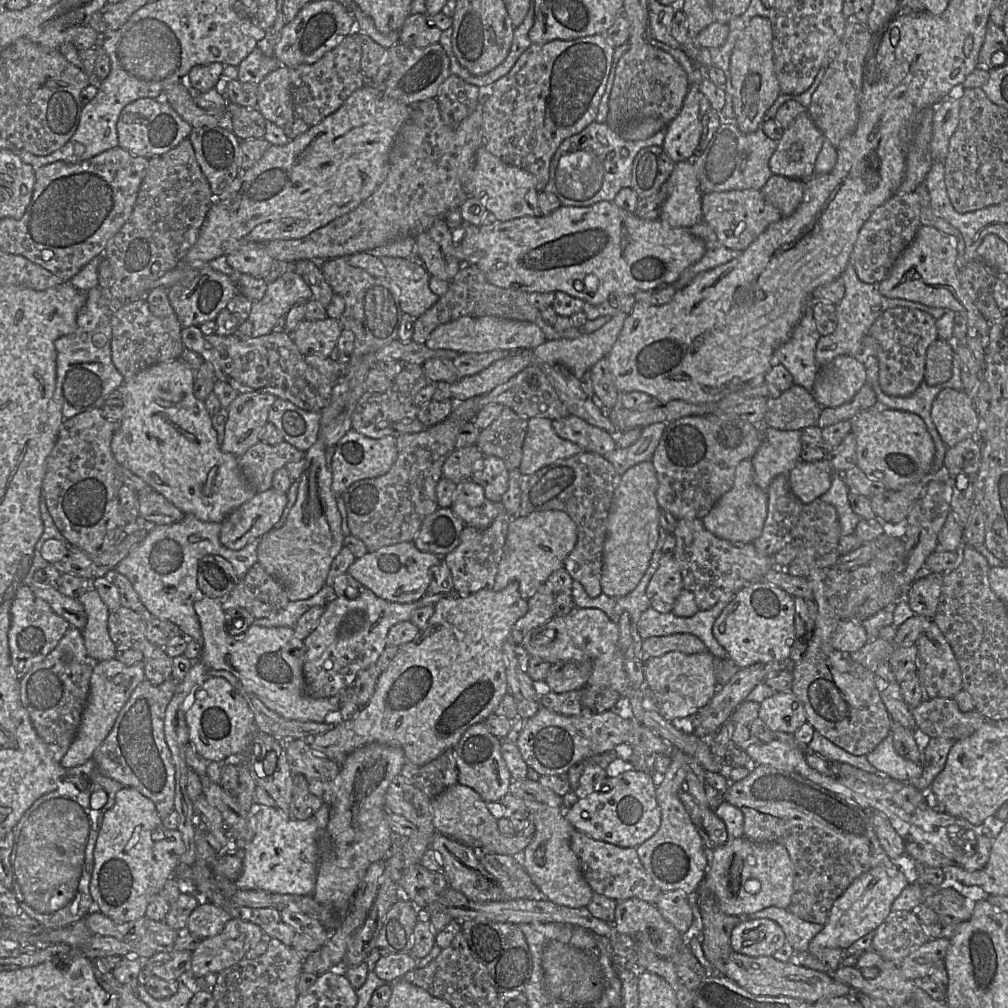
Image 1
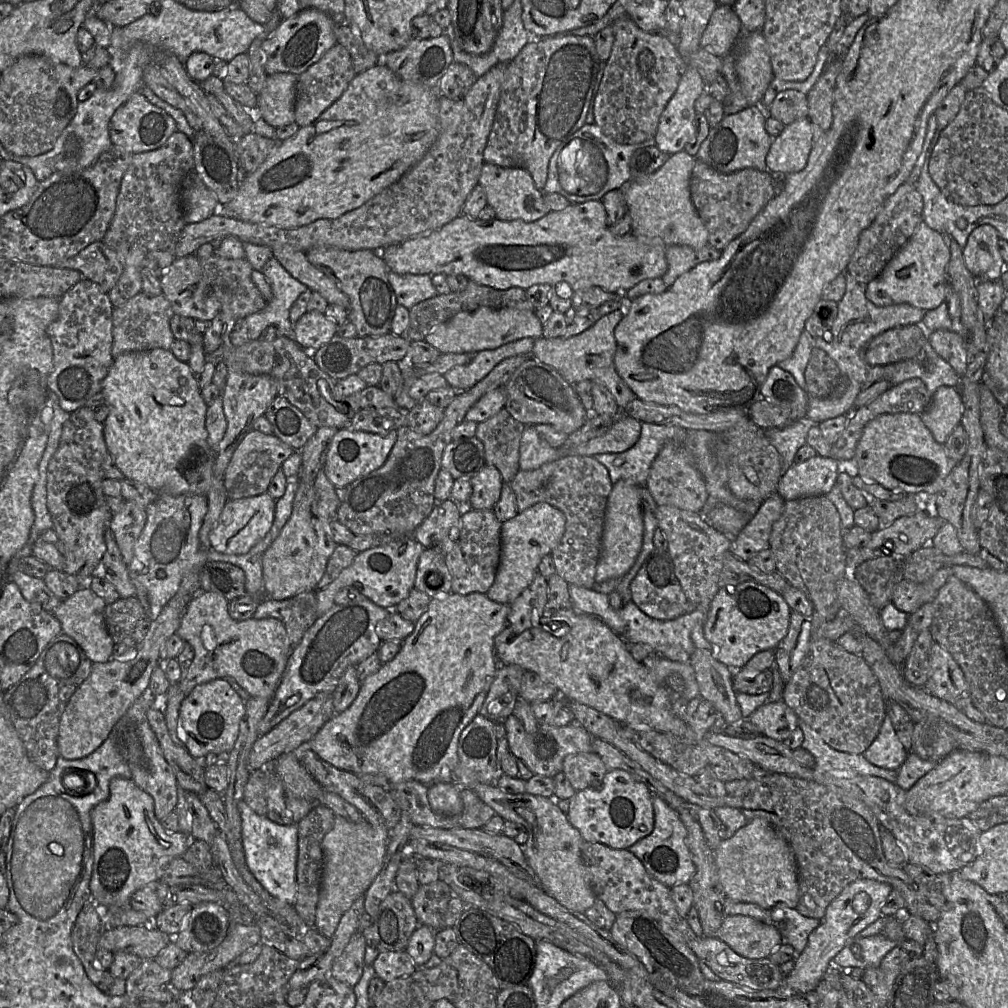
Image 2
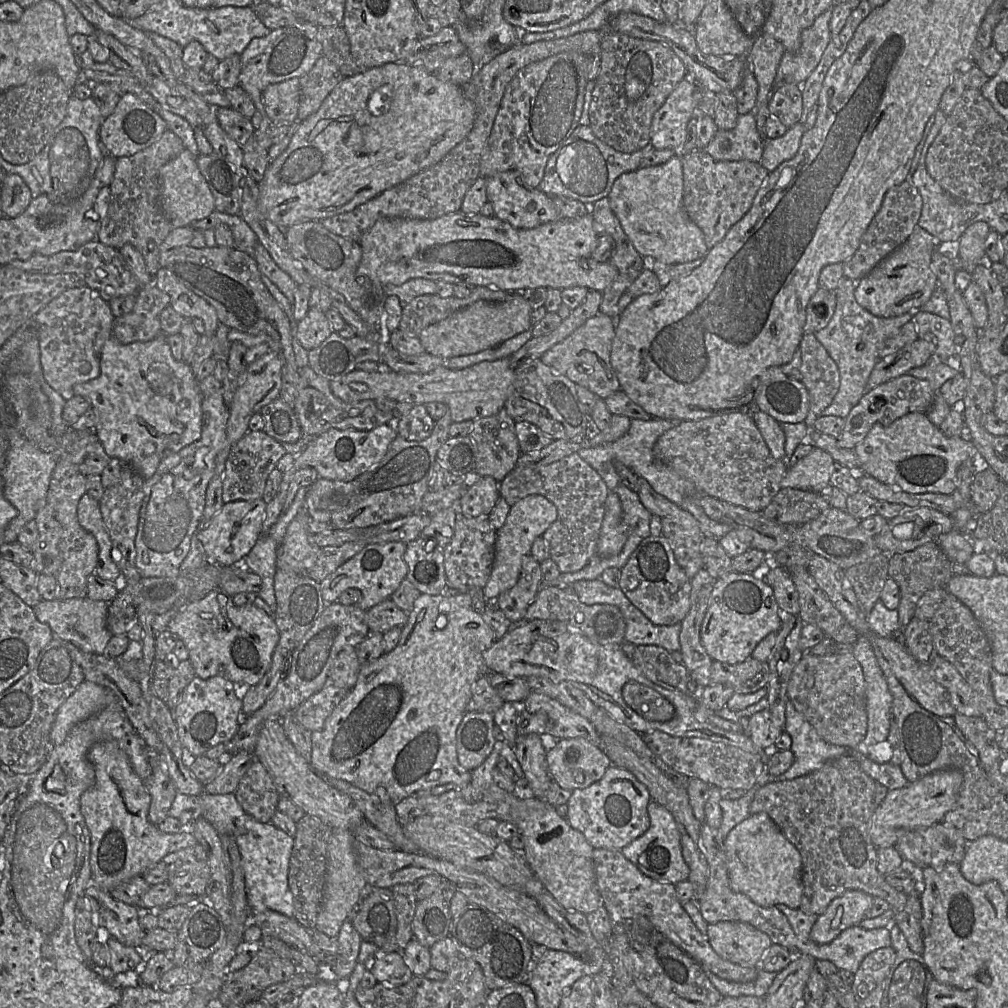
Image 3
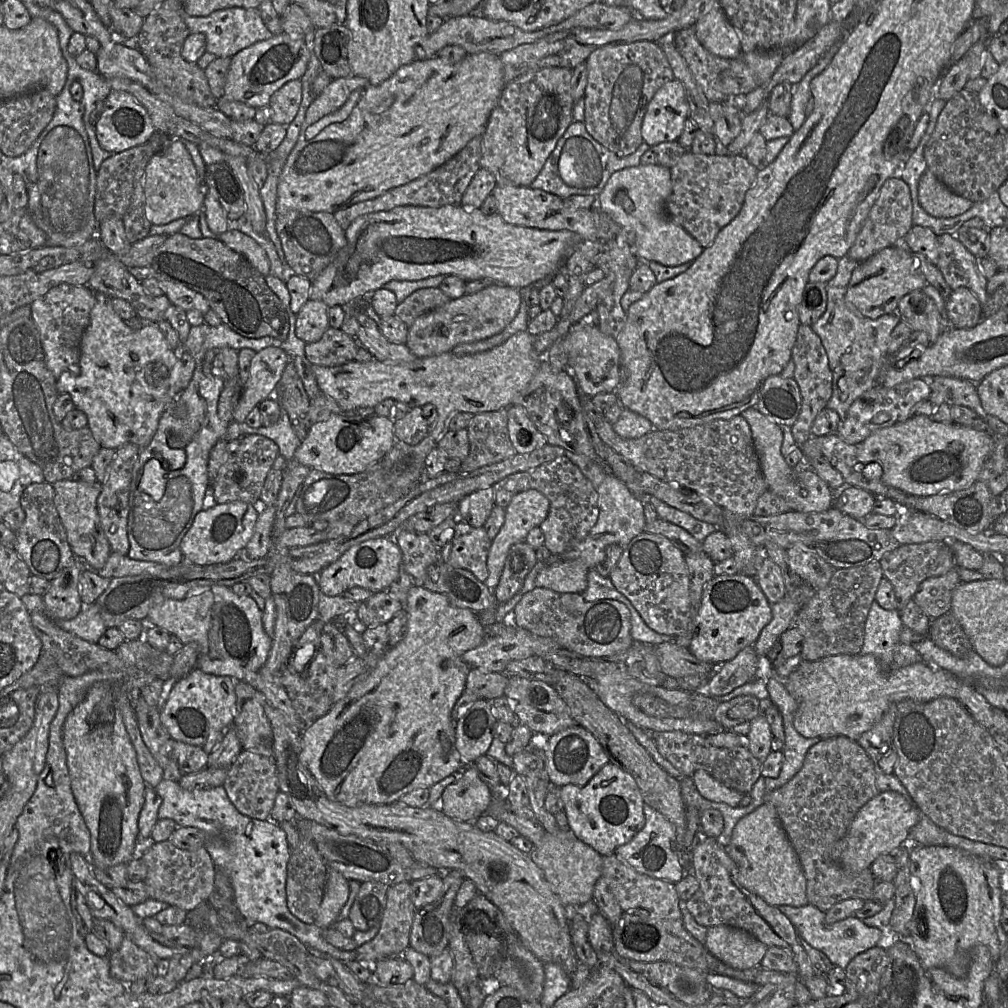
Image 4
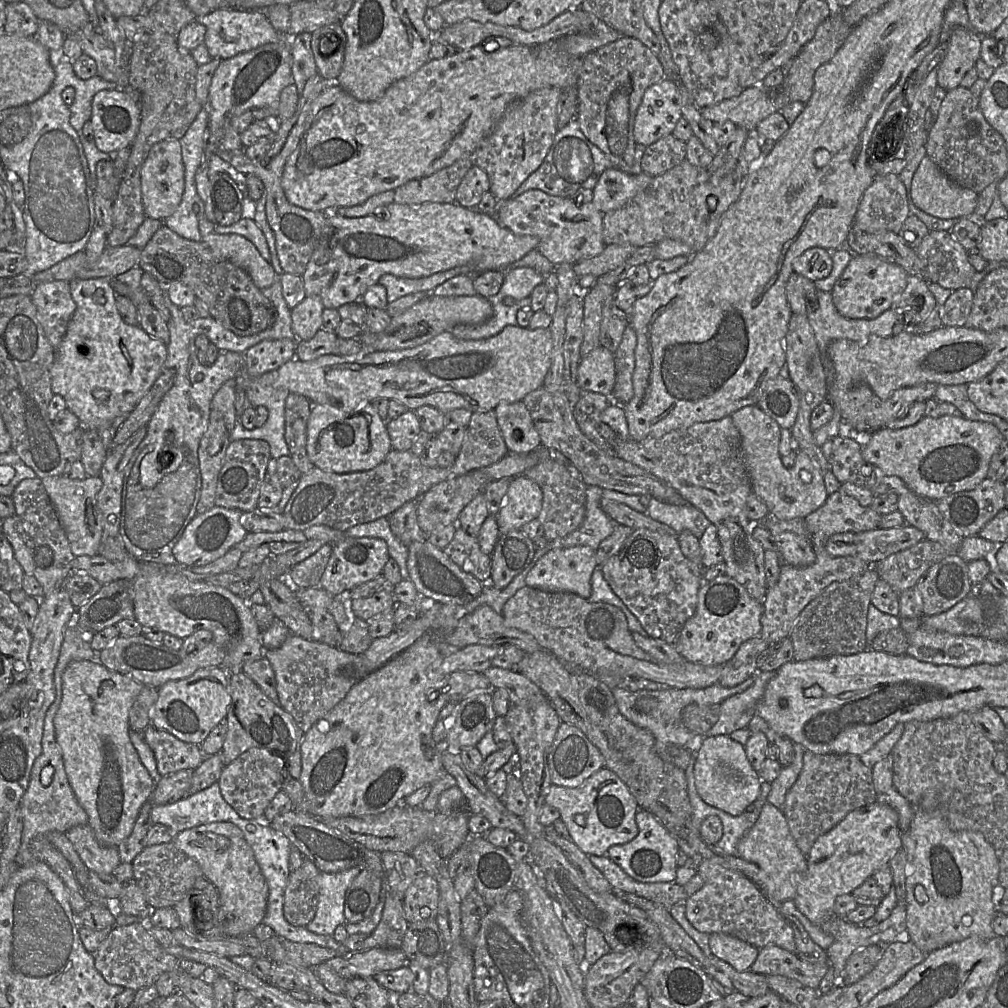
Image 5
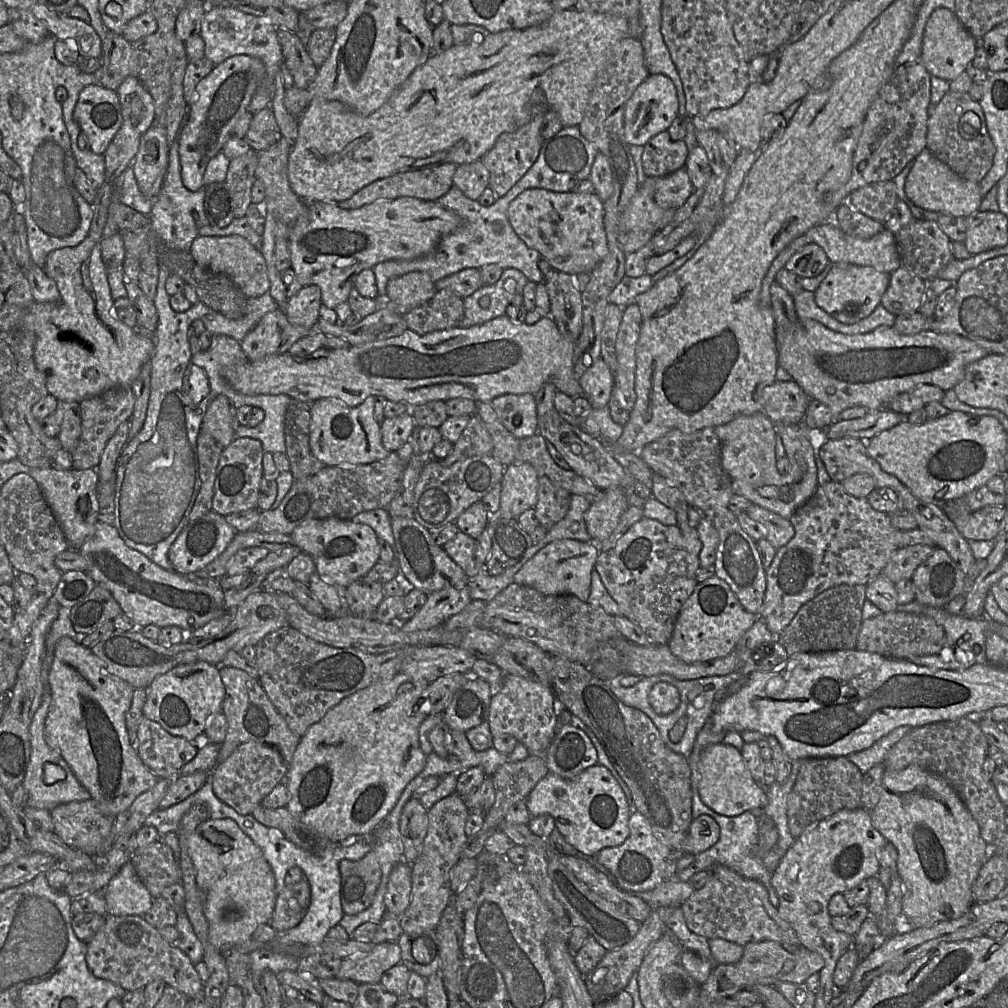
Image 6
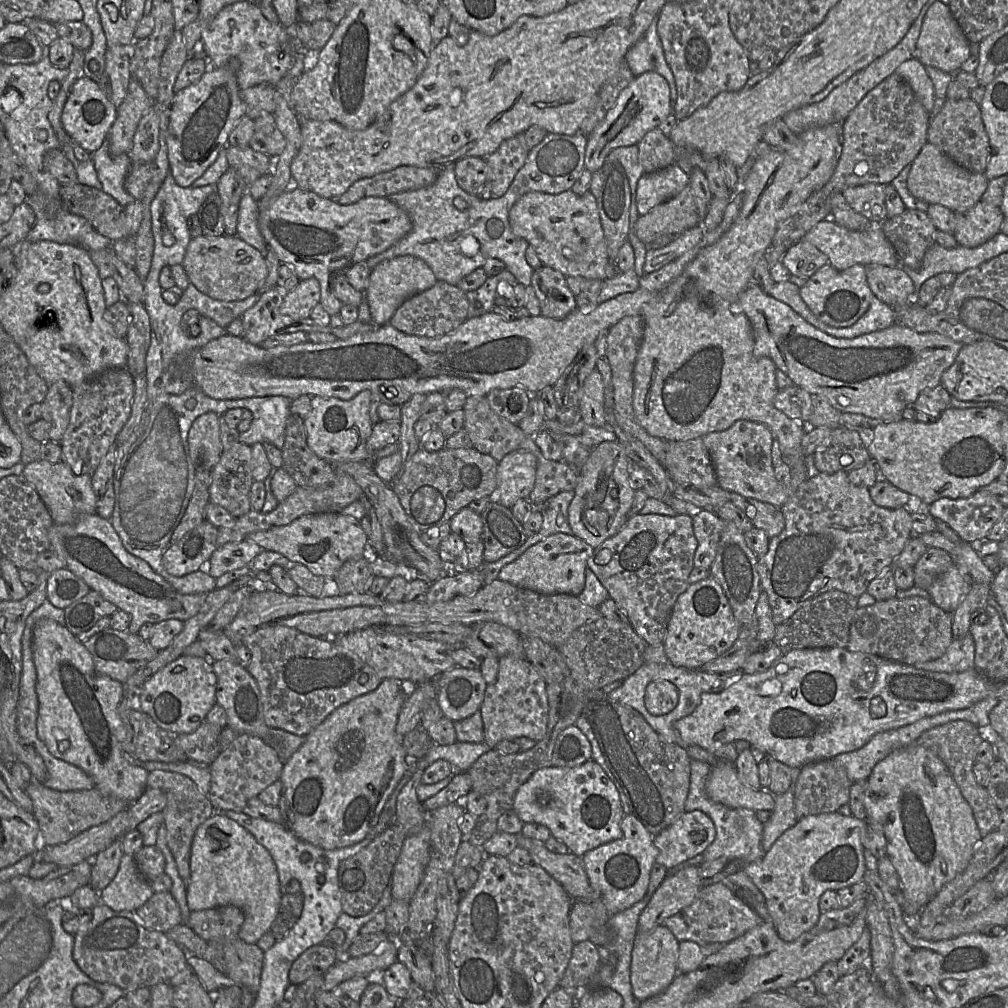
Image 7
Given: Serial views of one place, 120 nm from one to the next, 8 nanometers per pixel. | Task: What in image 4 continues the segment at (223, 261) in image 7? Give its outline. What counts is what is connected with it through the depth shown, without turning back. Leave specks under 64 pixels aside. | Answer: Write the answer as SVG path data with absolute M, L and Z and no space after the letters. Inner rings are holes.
M227 230L216 238L244 256L264 277L270 274L270 262L265 251L248 235L239 230Z

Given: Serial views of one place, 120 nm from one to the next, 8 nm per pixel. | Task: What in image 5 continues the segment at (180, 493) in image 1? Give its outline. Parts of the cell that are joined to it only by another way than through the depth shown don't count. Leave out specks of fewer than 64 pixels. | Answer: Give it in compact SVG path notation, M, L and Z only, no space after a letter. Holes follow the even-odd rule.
M100 277L87 280L75 279L69 282L71 296L76 303L76 310L68 324L67 331L62 342L55 350L55 359L50 367L52 392L65 399L66 409L71 411L79 419L81 426L83 426L84 429L93 429L97 432L108 429L115 418L119 416L128 416L134 410L139 401L160 376L167 359L167 346L163 341L152 337L140 326L128 325L122 320L116 307L116 293L110 283L111 279L112 278Z

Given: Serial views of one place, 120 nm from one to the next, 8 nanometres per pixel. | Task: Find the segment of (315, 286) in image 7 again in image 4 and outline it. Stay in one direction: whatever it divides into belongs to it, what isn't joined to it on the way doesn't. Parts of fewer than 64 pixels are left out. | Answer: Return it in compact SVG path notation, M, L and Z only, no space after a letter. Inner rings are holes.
M309 299L296 314L296 336L306 344L318 342L330 327L328 308L321 300Z

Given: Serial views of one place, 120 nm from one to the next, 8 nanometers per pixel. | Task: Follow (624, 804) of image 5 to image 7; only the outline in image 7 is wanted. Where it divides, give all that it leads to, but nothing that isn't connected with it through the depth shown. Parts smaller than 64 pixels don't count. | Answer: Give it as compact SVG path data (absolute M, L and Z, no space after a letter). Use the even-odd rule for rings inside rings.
M592 759L576 767L551 766L537 770L517 790L512 809L524 823L548 827L551 835L577 856L621 838L623 834L620 823L625 814L619 793Z

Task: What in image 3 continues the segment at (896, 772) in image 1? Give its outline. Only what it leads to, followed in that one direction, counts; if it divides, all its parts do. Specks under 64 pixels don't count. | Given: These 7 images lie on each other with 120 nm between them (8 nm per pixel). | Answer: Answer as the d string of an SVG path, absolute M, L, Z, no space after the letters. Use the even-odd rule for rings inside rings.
M859 636L852 647L852 653L861 664L866 681L868 728L864 740L859 744L857 750L871 760L878 763L890 763L893 756L893 747L887 744L892 722L893 697L888 683L880 668L874 653L871 641L865 636ZM877 754L877 756L875 755Z

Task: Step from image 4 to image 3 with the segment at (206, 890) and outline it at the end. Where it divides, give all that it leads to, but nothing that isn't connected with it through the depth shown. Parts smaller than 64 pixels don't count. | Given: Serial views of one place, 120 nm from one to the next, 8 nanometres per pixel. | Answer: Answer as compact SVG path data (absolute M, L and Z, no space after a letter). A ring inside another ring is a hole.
M200 843L171 852L162 861L168 868L168 880L177 895L205 896L210 878L207 855Z

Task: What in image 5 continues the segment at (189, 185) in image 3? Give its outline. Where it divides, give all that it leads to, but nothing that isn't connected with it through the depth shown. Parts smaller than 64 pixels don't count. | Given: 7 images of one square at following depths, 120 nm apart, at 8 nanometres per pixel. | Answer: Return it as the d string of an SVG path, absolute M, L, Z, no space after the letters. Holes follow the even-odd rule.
M166 139L152 146L141 167L140 182L143 210L147 218L163 221L175 213L185 188L185 168L180 140Z

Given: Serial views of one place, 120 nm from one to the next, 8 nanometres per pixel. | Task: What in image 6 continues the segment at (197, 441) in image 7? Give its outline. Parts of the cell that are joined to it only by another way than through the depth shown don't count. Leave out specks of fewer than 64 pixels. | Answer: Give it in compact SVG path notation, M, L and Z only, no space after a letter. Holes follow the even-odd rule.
M219 395L210 402L200 432L211 435L222 448L225 448L236 438L232 428L234 415L235 411L229 399Z

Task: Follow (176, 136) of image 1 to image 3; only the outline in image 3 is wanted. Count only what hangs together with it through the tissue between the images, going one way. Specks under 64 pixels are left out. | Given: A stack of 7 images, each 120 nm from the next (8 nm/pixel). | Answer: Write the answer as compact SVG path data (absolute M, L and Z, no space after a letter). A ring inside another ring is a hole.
M123 93L113 110L99 129L99 139L106 151L115 158L133 155L157 141L167 130L166 122L135 94Z

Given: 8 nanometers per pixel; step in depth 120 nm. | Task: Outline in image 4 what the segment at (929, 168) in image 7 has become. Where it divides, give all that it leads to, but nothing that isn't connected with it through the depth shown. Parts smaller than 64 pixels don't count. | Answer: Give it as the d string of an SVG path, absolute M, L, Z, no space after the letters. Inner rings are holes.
M929 169L919 180L918 200L921 207L936 218L958 216L968 211L974 204L950 190Z

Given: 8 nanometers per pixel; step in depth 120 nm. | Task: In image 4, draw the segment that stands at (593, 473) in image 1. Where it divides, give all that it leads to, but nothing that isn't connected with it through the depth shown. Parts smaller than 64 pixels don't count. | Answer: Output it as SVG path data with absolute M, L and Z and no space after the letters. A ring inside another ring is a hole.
M564 455L532 470L511 474L495 483L492 488L495 505L503 508L509 505L513 496L531 489L539 491L548 499L549 513L539 528L544 534L544 545L553 555L568 552L584 540L599 516L598 493L595 487L579 467Z

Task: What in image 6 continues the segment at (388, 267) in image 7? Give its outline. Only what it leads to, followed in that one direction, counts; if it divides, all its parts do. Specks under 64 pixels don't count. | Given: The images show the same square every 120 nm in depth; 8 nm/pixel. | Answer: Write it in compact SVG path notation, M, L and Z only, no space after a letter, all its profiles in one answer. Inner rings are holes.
M412 271L389 280L386 300L395 306L398 314L404 315L429 301L436 292L435 283L427 273Z

